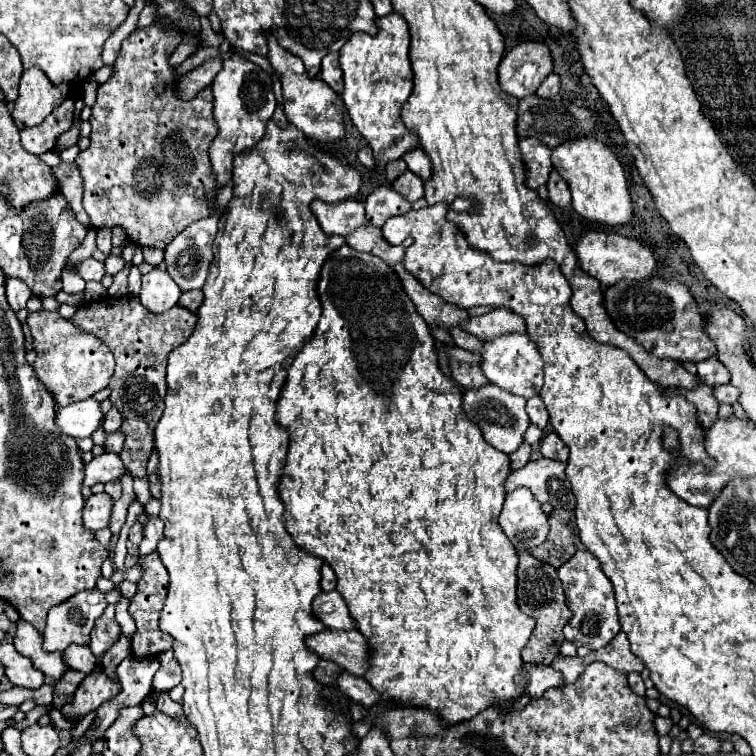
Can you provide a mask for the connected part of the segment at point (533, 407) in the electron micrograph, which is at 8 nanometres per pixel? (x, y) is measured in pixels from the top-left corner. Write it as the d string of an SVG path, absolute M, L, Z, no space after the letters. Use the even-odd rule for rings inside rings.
M534 396L526 402L526 412L530 416L530 422L536 424L538 428L546 428L548 424L548 412L546 412L546 406L542 402L540 396Z

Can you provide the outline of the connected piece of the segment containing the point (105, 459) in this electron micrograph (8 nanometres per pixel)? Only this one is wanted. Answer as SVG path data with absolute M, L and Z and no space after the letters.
M104 452L102 456L92 458L90 462L84 464L84 486L94 486L98 482L110 482L120 478L124 472L124 464L118 454Z

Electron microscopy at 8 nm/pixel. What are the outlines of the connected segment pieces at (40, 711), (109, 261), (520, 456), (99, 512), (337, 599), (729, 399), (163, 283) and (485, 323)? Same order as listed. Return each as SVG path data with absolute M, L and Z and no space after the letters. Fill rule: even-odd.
M36 706L30 712L25 714L25 719L22 722L16 722L14 719L8 719L7 724L9 727L14 726L19 730L24 730L24 728L36 723L45 712L48 712L48 709L45 706Z
M110 254L110 256L104 260L104 270L106 270L106 274L110 274L110 276L114 276L122 266L124 266L122 256L112 256L112 254Z
M524 442L524 444L510 456L510 462L512 462L510 466L512 466L512 470L520 470L524 464L528 464L530 454L532 454L532 446Z
M106 492L92 494L84 504L84 526L90 530L108 528L112 508L114 508L114 500Z
M332 590L332 592L322 592L320 596L314 598L314 612L320 622L324 622L332 630L354 630L356 622L350 616L350 610L344 602L344 598Z
M724 384L724 386L714 390L714 396L716 396L716 400L720 404L734 404L740 398L740 390L736 386L732 386L732 384Z
M152 270L142 276L142 290L140 290L140 302L150 312L166 312L168 308L176 306L182 290L176 288L176 282L168 276L168 272Z
M492 310L484 316L468 318L460 328L466 330L468 334L480 338L480 340L490 340L490 338L496 338L496 336L512 334L512 332L522 334L526 330L526 324L524 324L524 318L516 316L514 312Z

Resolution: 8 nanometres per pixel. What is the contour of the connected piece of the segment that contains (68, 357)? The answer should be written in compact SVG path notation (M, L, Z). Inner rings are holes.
M38 310L28 314L28 326L34 338L36 362L34 372L40 382L54 394L58 404L70 404L90 398L94 392L108 386L108 380L114 372L114 356L108 346L104 346L96 336L84 334L64 320L58 312ZM42 336L50 336L42 342Z

